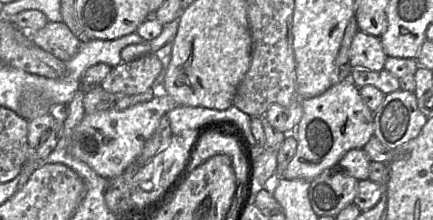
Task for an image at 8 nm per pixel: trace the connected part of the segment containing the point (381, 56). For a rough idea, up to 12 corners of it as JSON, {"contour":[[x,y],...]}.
{"contour":[[360,30],[349,51],[352,68],[381,71],[387,57],[379,37]]}

